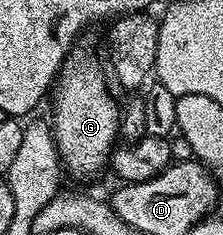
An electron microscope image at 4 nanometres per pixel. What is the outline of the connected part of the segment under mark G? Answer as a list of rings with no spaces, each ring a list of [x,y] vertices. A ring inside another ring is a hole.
[[[71,51],[61,63],[61,71],[57,73],[55,87],[51,92],[51,127],[62,165],[68,171],[70,168],[77,176],[93,176],[107,168],[110,163],[110,153],[114,151],[119,140],[118,121],[122,109],[118,102],[116,104],[113,101],[113,96],[109,93],[110,81],[103,68],[101,73],[96,58],[80,56],[78,52]]]

